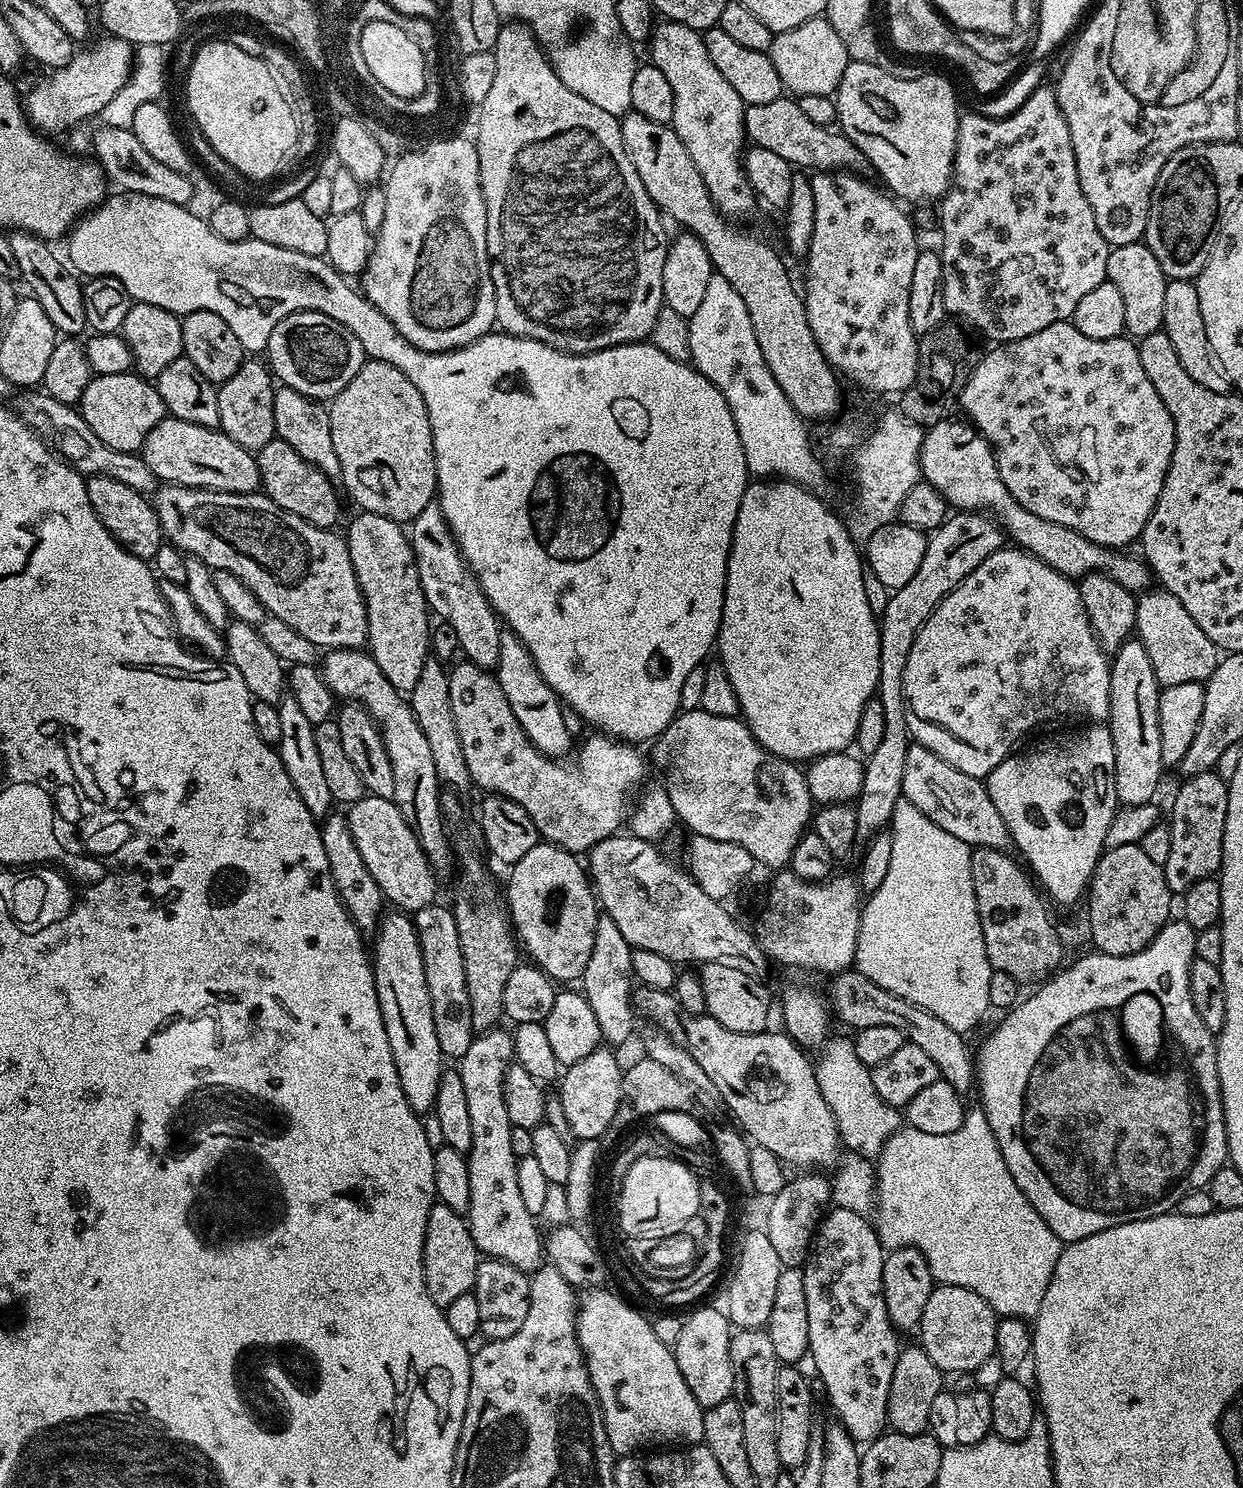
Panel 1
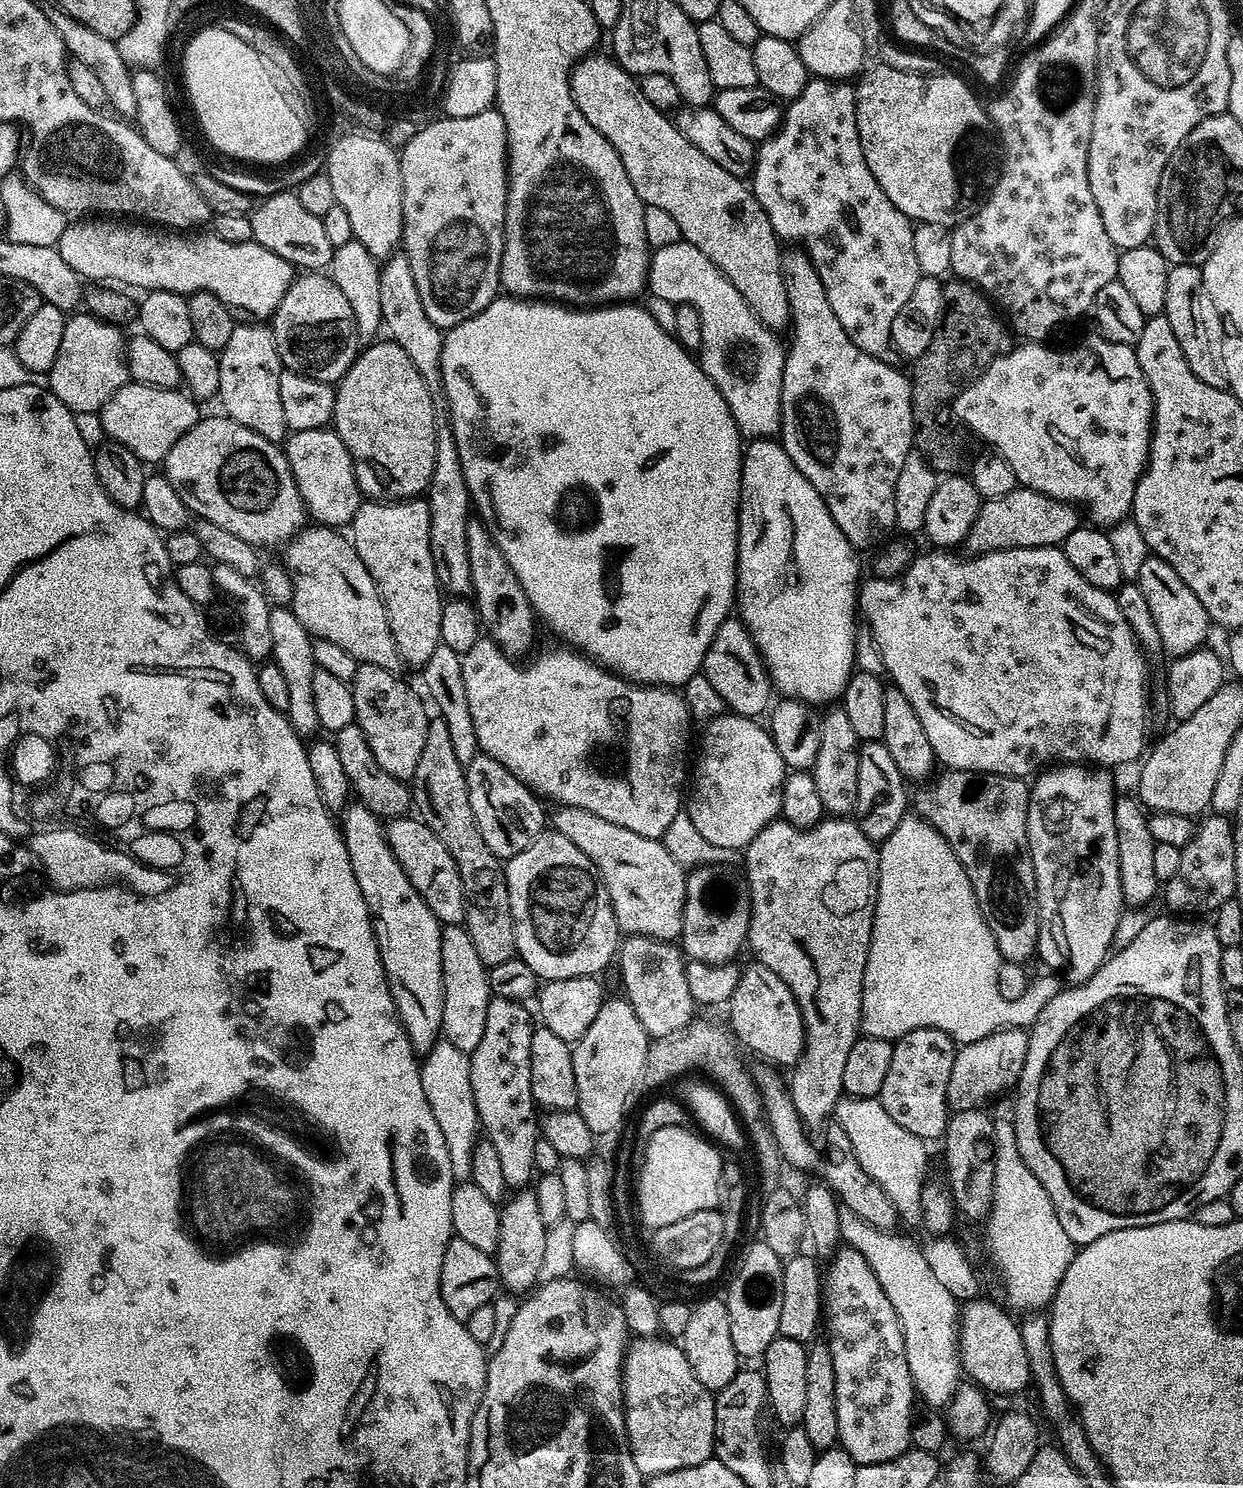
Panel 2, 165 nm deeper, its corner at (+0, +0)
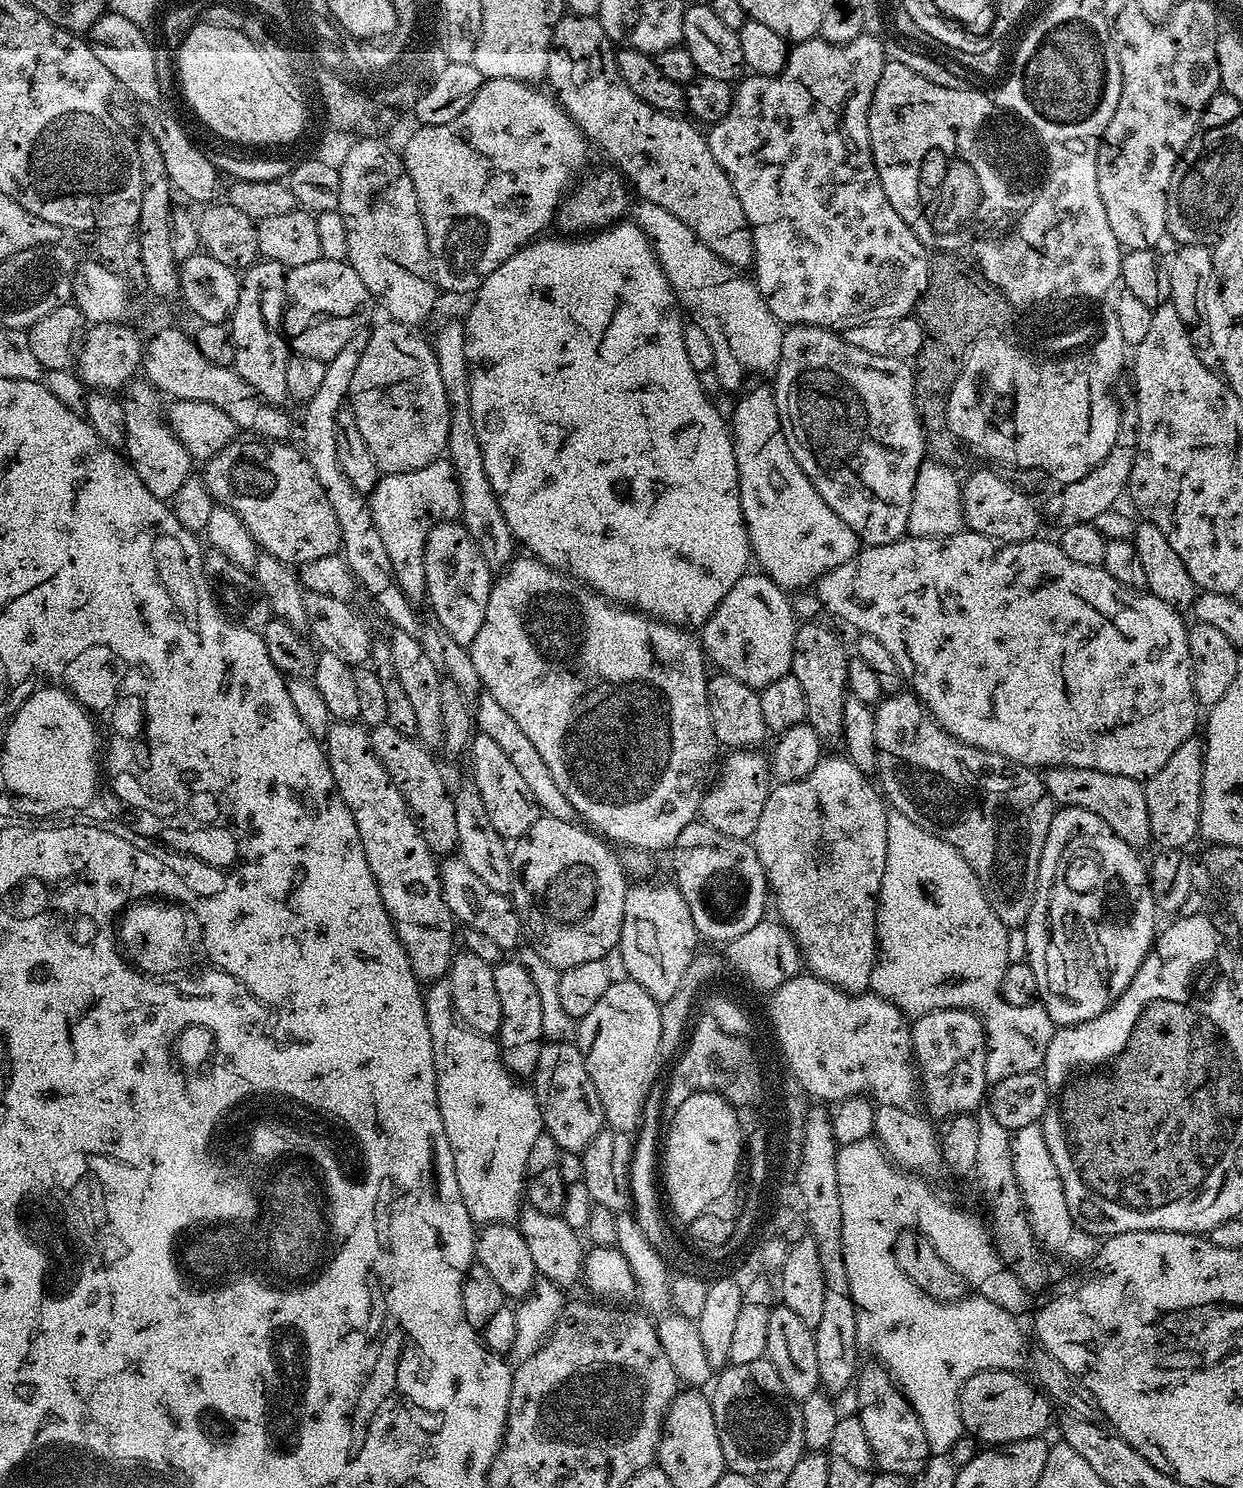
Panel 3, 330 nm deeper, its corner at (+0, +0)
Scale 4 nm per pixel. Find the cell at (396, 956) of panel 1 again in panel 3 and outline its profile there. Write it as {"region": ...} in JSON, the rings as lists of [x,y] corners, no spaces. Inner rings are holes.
{"region":[[[337,720],[329,724],[326,755],[330,770],[334,774],[336,792],[340,799],[346,802],[346,806],[354,818],[354,826],[358,826],[358,838],[362,842],[362,850],[366,854],[370,874],[378,886],[378,894],[386,906],[388,916],[392,919],[394,930],[410,958],[416,979],[427,982],[427,980],[436,980],[439,976],[440,979],[447,977],[448,967],[452,965],[454,955],[454,947],[452,948],[454,921],[446,906],[446,898],[442,898],[438,860],[424,840],[417,817],[413,816],[408,809],[404,796],[396,789],[395,782],[386,774],[382,762],[378,762],[372,749],[369,729],[361,723],[351,720]]]}

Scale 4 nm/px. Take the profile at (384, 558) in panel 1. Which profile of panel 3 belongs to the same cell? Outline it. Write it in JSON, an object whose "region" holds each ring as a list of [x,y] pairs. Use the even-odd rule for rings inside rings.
{"region":[[[441,458],[418,470],[381,475],[370,494],[370,507],[374,526],[378,526],[378,535],[386,546],[386,554],[390,554],[390,566],[396,584],[407,600],[423,601],[428,594],[424,561],[428,530],[434,521],[455,521],[462,510],[456,471],[447,458]]]}

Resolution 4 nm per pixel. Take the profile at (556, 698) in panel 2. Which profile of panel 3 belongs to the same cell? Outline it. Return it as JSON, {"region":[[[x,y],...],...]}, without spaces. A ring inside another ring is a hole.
{"region":[[[520,554],[495,577],[490,590],[490,602],[486,602],[486,618],[482,618],[482,627],[474,637],[470,651],[479,678],[495,701],[514,718],[522,733],[533,742],[554,782],[558,784],[558,789],[562,790],[573,807],[575,815],[584,819],[581,821],[599,833],[605,841],[617,840],[628,848],[641,848],[644,852],[660,852],[663,848],[665,851],[671,849],[678,834],[682,834],[682,830],[686,830],[686,826],[697,819],[710,773],[717,763],[718,745],[708,705],[710,672],[704,669],[706,657],[701,641],[691,631],[651,619],[643,612],[627,606],[613,604],[576,577],[561,572],[559,568],[548,567],[531,554]]]}

